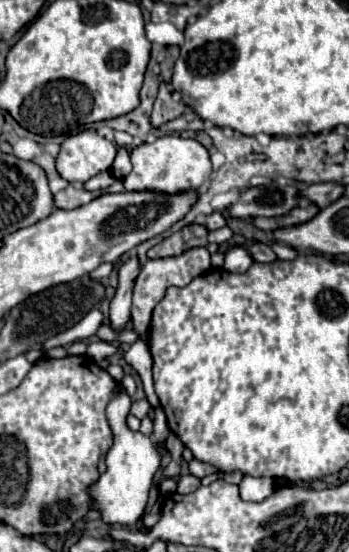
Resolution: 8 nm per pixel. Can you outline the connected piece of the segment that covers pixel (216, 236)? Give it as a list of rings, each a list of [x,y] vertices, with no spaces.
[[[223,226],[223,228],[219,228],[219,230],[213,230],[211,234],[208,234],[208,242],[223,244],[223,242],[227,242],[231,236],[233,236],[231,228],[229,228],[229,226]]]

